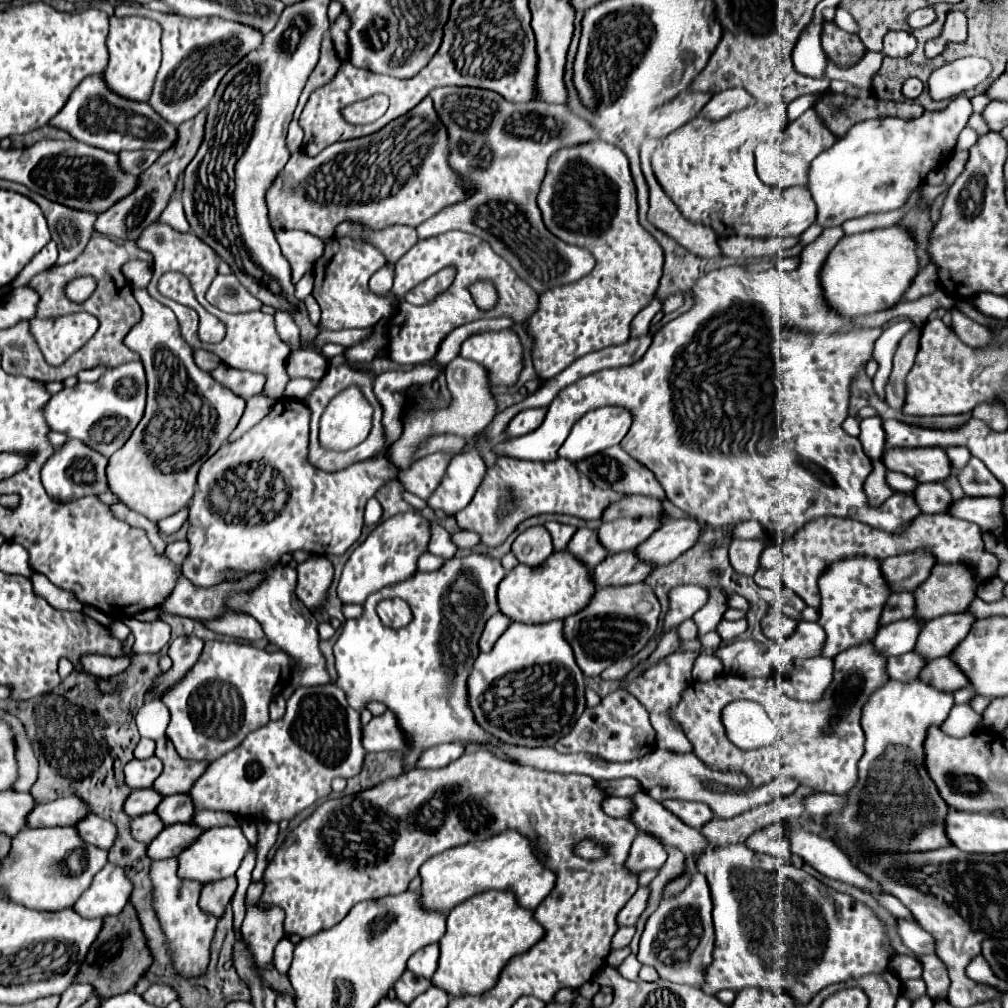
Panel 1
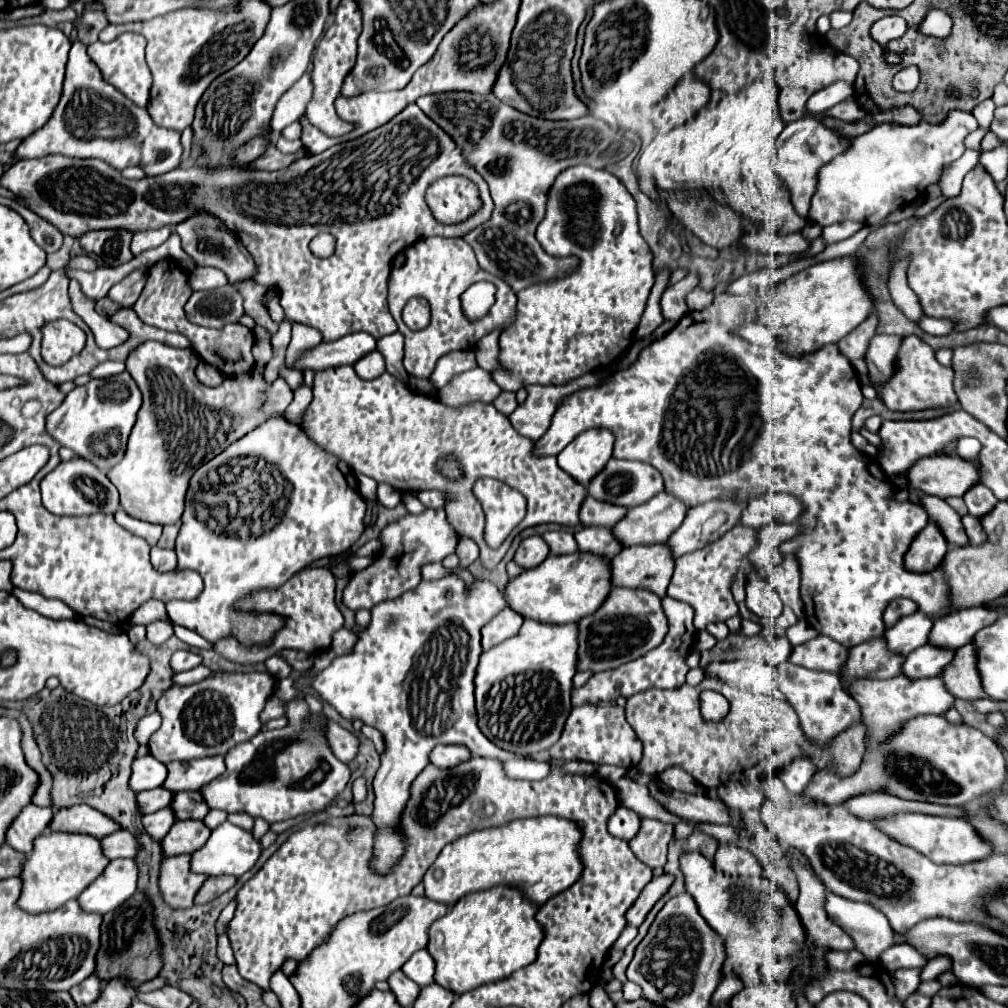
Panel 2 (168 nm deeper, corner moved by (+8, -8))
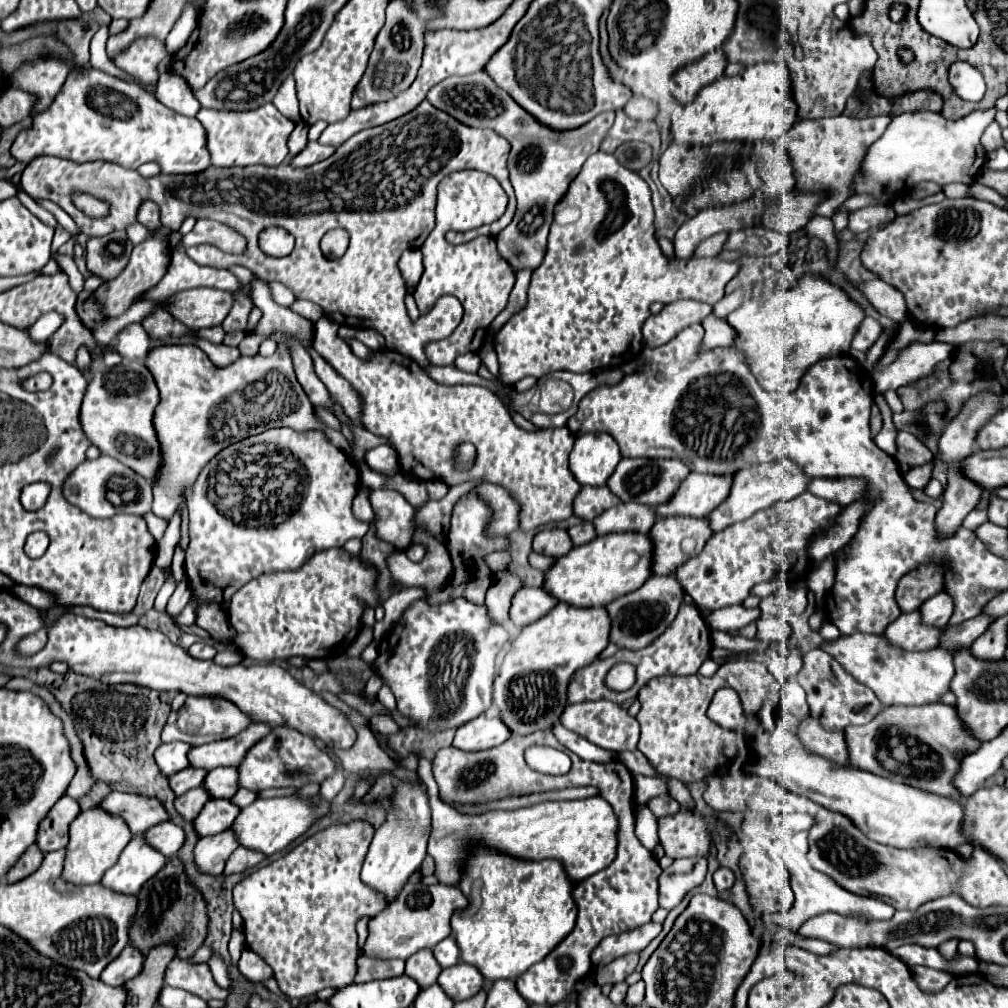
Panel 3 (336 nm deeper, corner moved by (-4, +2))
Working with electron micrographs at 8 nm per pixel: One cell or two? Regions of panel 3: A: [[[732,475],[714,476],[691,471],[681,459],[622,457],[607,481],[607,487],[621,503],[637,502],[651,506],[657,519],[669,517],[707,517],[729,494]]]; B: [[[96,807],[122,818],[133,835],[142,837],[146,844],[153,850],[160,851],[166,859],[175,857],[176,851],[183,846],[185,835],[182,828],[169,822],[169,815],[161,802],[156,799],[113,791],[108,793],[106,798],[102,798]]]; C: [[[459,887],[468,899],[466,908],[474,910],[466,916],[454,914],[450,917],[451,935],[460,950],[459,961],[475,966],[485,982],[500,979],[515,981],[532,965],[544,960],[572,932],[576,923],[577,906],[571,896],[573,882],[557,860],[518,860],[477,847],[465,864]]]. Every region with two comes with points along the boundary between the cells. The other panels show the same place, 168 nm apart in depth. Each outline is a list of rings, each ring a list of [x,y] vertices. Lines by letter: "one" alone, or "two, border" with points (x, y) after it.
A: two, border (691, 471), (681, 480), (666, 501), (651, 506)
B: two, border (168, 821), (160, 821), (151, 825), (140, 836)
C: one

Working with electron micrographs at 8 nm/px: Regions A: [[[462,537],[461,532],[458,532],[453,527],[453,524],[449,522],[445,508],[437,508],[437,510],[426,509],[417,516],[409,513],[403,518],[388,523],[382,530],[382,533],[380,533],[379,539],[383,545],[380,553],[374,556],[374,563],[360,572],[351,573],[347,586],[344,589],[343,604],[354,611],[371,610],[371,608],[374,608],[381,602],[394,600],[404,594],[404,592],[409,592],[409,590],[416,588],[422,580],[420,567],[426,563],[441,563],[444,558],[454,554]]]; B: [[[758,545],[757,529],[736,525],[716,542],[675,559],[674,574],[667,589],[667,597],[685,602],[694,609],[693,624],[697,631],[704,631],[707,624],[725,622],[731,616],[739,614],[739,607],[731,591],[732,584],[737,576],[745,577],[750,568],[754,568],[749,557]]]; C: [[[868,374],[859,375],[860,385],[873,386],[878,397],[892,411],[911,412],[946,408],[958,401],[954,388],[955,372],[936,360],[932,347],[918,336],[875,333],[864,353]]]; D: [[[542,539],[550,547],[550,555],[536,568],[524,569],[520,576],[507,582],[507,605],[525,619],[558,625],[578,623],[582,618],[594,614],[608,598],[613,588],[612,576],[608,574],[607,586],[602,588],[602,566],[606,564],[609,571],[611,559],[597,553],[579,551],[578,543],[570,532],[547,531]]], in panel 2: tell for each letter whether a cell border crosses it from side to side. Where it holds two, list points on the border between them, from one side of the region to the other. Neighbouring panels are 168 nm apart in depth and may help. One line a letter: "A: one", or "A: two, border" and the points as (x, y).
A: one
B: one
C: two, border (902, 337), (900, 347), (896, 353), (893, 374), (881, 382), (872, 380), (868, 374)
D: two, border (578, 551), (565, 554), (550, 553)

